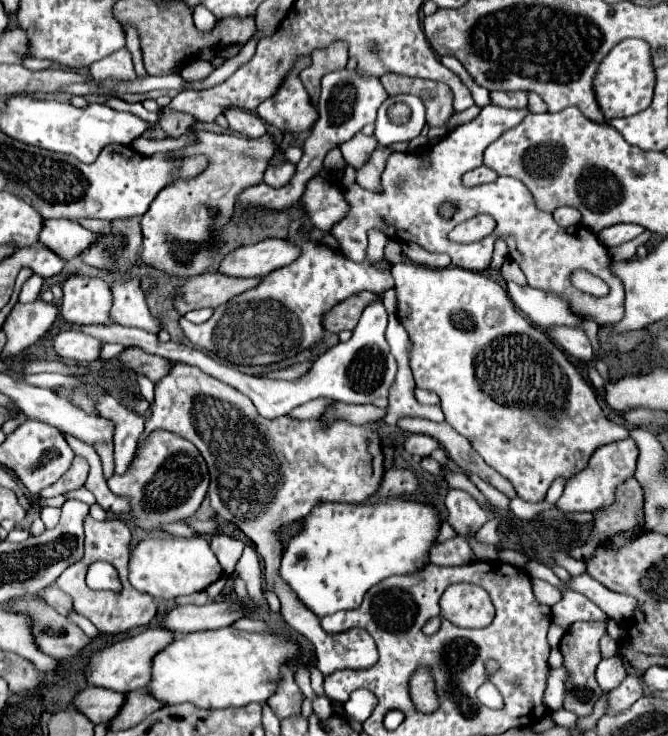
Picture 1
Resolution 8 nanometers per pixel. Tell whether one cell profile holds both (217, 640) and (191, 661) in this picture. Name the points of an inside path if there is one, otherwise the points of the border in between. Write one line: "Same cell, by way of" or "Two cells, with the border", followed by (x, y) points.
Same cell, by way of (209, 658)

